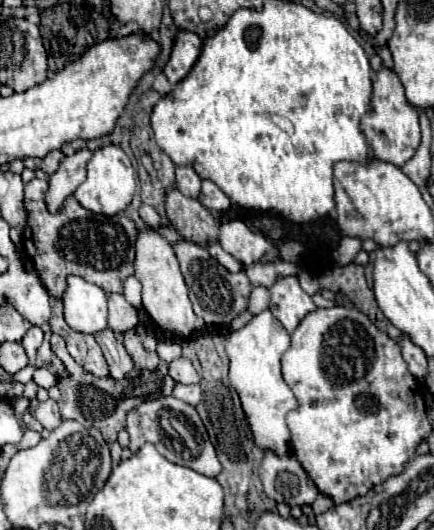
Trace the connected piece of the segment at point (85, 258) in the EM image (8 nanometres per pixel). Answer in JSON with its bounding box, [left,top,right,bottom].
[22,180,138,298]

